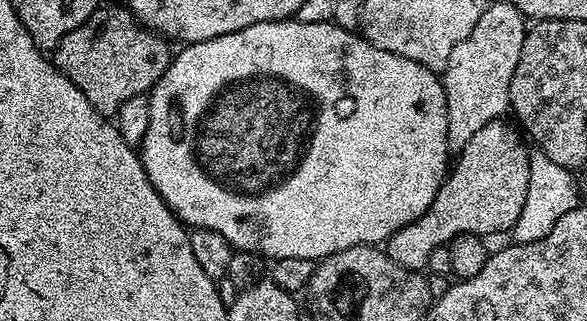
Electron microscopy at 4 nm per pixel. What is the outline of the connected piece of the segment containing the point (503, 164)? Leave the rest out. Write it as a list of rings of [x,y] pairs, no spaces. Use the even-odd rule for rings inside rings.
[[[505,119],[493,120],[475,137],[470,138],[458,153],[446,180],[443,181],[440,191],[437,192],[432,205],[428,206],[428,210],[419,219],[414,219],[408,226],[402,227],[385,241],[384,251],[386,256],[392,258],[392,262],[404,266],[405,269],[423,271],[427,267],[432,251],[438,246],[449,245],[458,236],[472,233],[488,238],[490,234],[500,234],[504,231],[507,233],[513,229],[528,194],[530,152],[522,142],[523,137],[519,129],[513,123],[510,125],[507,122],[509,121]]]

